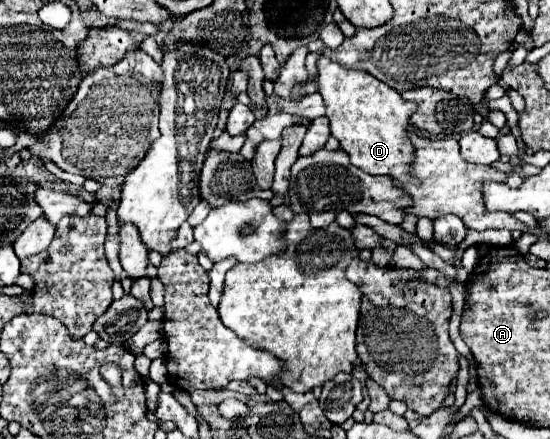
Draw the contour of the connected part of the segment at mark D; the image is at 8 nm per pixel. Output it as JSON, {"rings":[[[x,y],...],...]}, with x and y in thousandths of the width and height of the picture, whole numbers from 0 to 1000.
{"rings":[[[589,125],[578,130],[575,153],[578,212],[593,239],[604,312],[618,321],[636,367],[673,399],[713,399],[724,412],[749,412],[742,385],[753,362],[753,335],[738,312],[738,294],[745,262],[756,253],[756,235],[735,230],[720,203],[687,185],[680,171],[596,139]]]}

